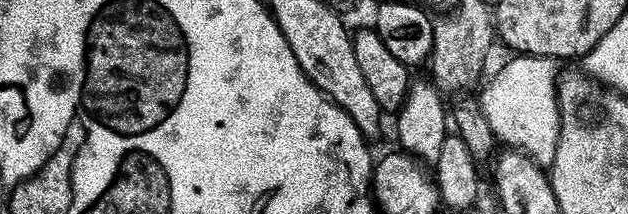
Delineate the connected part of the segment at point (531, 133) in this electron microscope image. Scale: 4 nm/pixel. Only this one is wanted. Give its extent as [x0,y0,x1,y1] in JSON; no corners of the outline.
[480,54,560,166]

